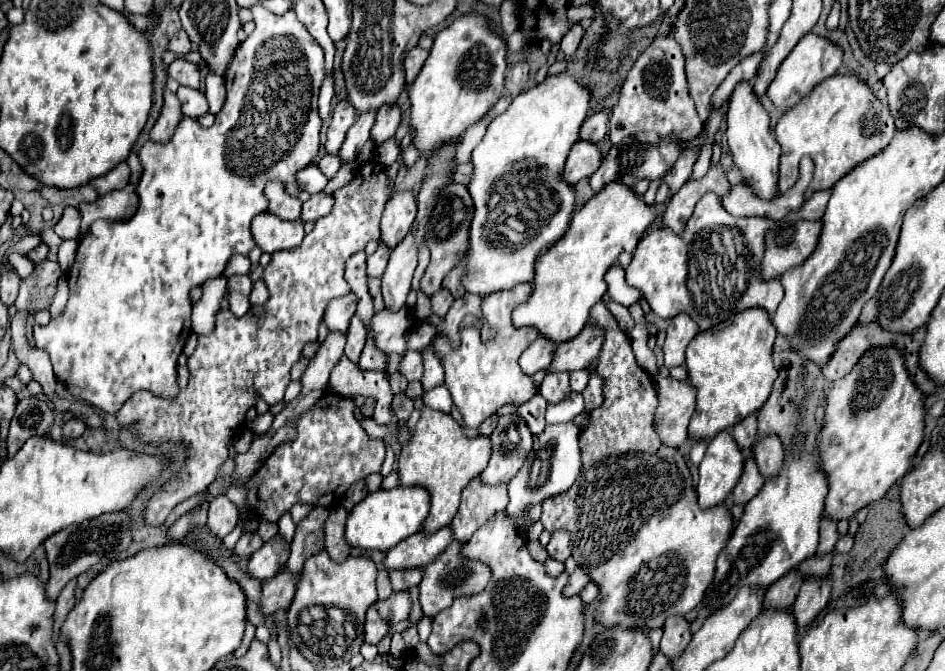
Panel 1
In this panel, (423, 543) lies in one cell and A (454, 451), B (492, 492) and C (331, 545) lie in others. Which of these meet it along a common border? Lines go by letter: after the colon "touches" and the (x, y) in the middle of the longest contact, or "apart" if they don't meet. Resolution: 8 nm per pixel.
A: touches (435, 530)
B: touches (452, 533)
C: apart

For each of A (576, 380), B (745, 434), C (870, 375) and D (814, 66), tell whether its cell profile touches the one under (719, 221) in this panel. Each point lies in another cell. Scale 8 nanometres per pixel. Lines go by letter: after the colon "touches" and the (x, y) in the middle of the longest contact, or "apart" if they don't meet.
A: apart
B: apart
C: apart
D: apart

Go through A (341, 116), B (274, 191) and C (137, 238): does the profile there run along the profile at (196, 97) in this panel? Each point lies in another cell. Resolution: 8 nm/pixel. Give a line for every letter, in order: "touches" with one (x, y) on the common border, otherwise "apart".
A: apart
B: apart
C: touches (190, 118)

